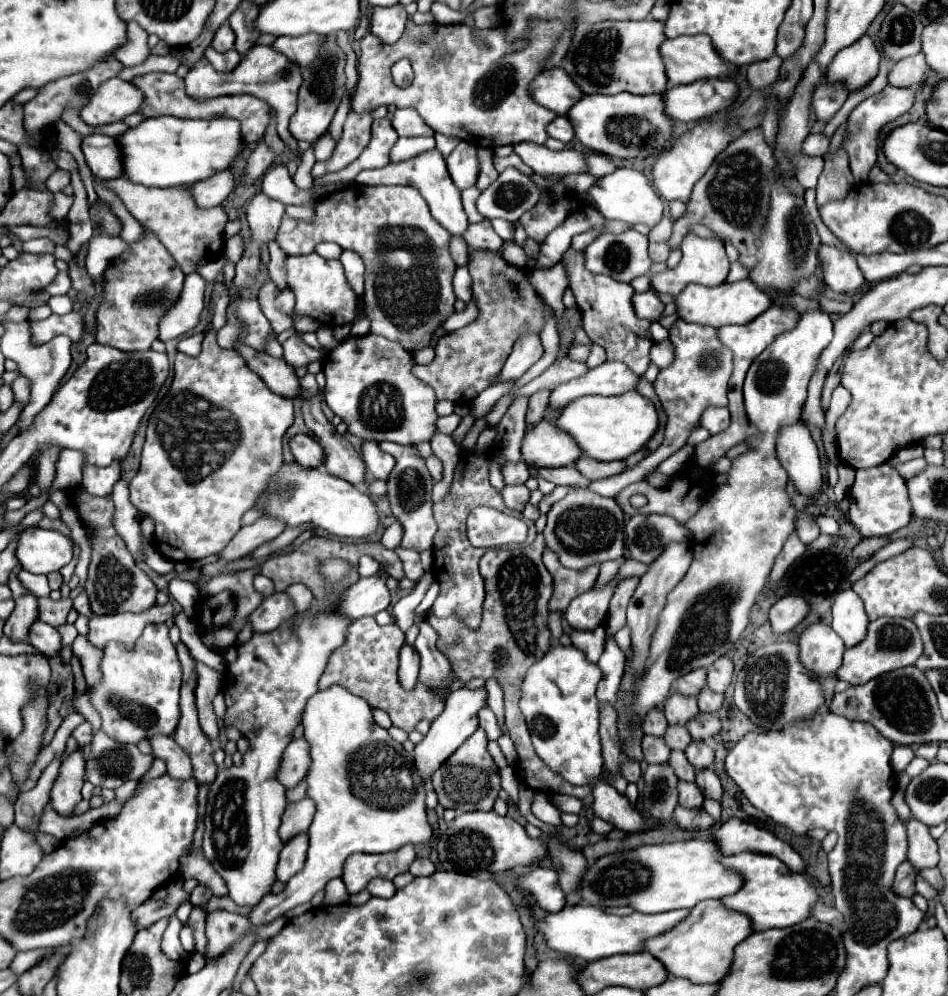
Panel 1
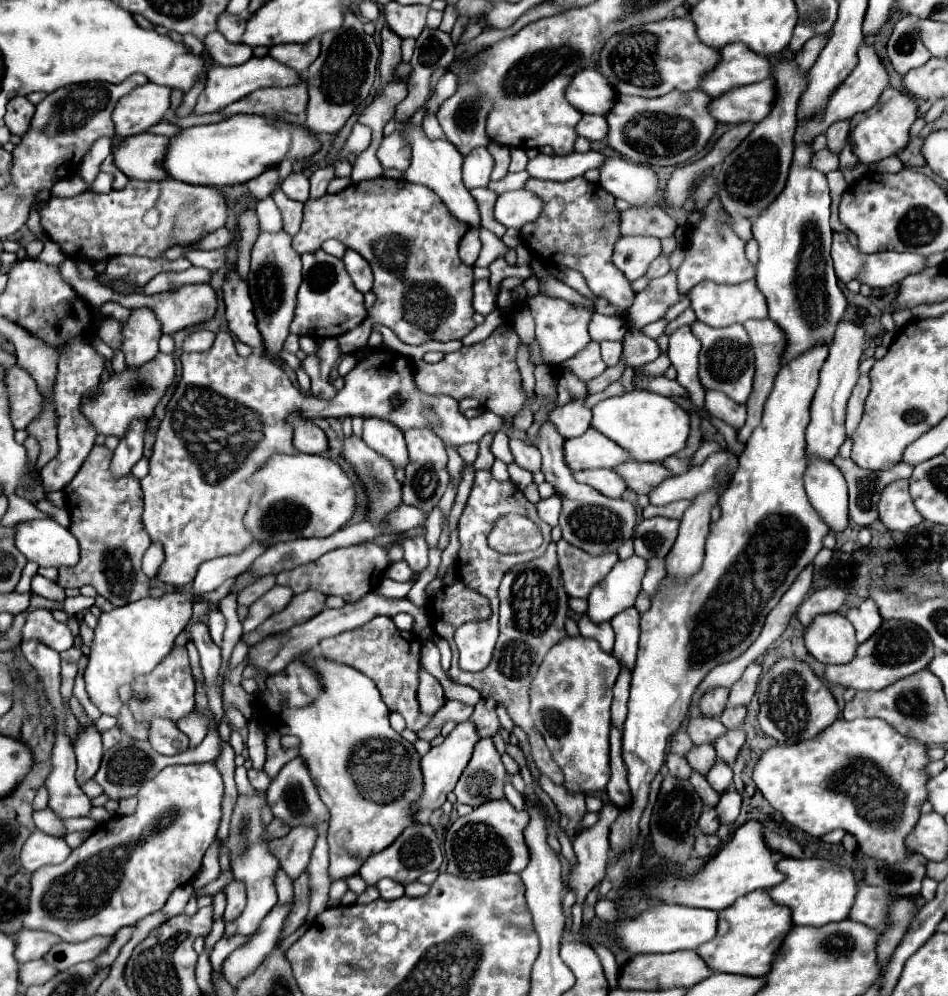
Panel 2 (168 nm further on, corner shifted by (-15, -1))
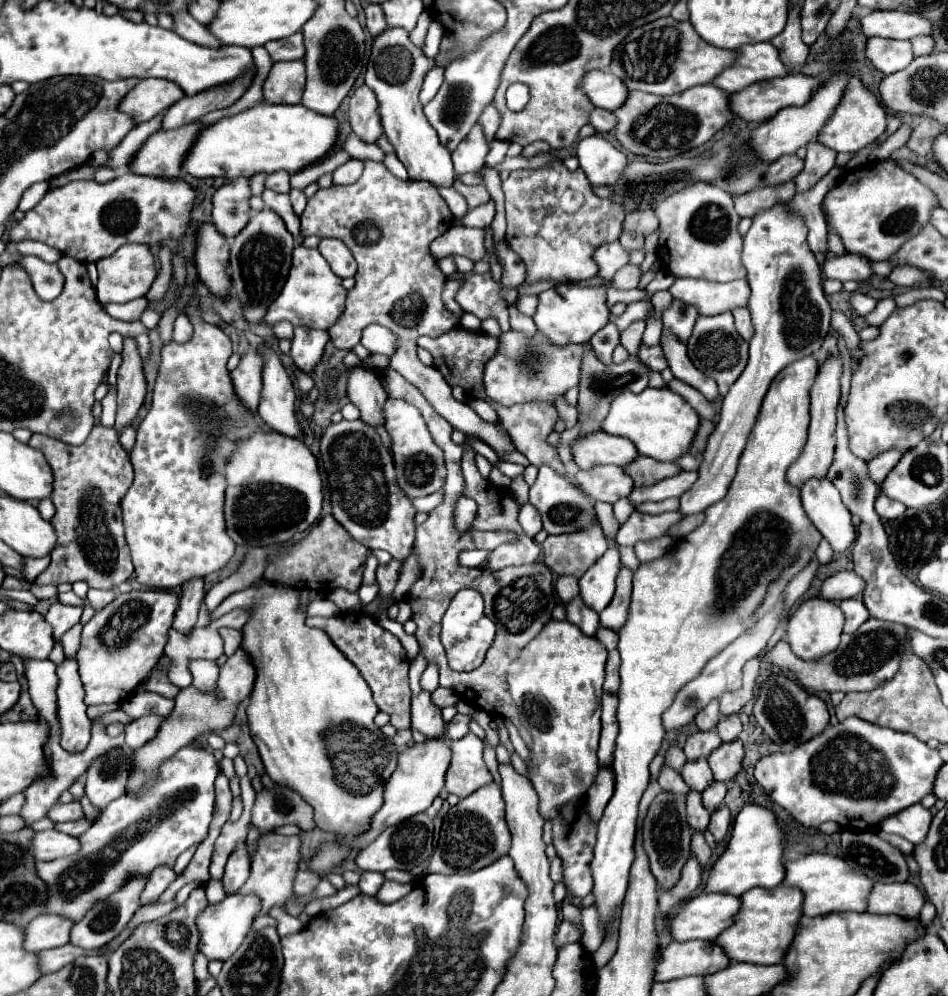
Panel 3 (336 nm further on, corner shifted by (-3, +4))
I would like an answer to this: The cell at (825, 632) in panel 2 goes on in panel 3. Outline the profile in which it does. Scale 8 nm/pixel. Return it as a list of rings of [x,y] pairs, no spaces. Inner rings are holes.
[[[819,597],[807,599],[797,607],[797,611],[789,619],[787,641],[793,649],[793,653],[799,655],[801,659],[819,659],[821,655],[827,655],[837,649],[839,637],[843,633],[843,621],[845,621],[845,617],[837,603],[819,599]]]

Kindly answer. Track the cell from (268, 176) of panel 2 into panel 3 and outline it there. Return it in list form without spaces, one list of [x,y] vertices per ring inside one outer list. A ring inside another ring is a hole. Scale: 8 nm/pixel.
[[[235,179],[213,193],[211,219],[225,237],[237,235],[249,223],[249,179]]]

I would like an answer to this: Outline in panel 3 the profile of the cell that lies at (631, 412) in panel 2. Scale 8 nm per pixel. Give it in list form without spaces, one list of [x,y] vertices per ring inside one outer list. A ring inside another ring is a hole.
[[[647,387],[639,395],[625,391],[617,399],[613,399],[611,411],[603,421],[603,431],[609,435],[631,439],[641,455],[647,455],[659,461],[675,461],[689,451],[695,439],[699,421],[701,417],[697,415],[697,411],[683,397],[679,397],[679,393],[671,391],[669,387],[663,387],[663,389]]]

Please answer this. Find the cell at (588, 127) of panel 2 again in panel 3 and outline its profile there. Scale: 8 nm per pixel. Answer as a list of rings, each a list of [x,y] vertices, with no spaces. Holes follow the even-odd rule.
[[[595,109],[591,113],[591,121],[589,121],[599,133],[607,133],[615,127],[615,115],[611,115],[611,111],[607,109]]]

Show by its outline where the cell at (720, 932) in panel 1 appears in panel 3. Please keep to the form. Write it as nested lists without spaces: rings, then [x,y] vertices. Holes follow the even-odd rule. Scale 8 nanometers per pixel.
[[[779,885],[775,889],[749,889],[741,895],[743,907],[735,915],[735,923],[723,931],[715,943],[719,943],[731,961],[739,963],[757,963],[757,965],[775,965],[783,961],[791,939],[795,939],[795,927],[799,927],[803,893],[795,887]]]

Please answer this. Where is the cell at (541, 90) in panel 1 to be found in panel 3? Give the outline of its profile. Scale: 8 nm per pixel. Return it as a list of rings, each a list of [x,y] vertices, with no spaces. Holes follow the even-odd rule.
[[[609,71],[587,73],[581,81],[581,89],[593,101],[593,105],[609,111],[621,107],[629,95],[629,89],[621,83],[621,79],[615,79],[615,75],[611,75]]]

